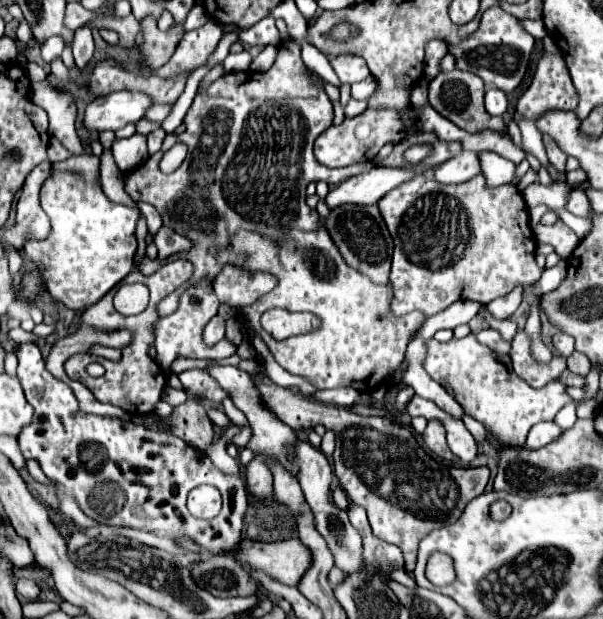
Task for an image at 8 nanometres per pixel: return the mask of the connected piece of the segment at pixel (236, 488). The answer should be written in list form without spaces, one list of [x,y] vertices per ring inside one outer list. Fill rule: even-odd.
[[[35,343],[17,345],[17,359],[19,359],[19,367],[17,367],[19,383],[23,385],[23,393],[25,393],[27,401],[35,409],[31,425],[27,425],[23,429],[23,433],[17,437],[19,449],[25,457],[25,461],[29,461],[31,457],[37,459],[49,479],[53,479],[55,483],[59,483],[67,491],[71,491],[75,501],[79,503],[81,511],[87,517],[91,517],[99,525],[131,527],[131,529],[139,529],[139,531],[161,533],[175,541],[189,539],[213,555],[227,555],[227,557],[235,555],[235,551],[241,545],[243,515],[249,505],[249,495],[247,495],[243,477],[227,477],[225,473],[219,473],[219,469],[215,469],[215,465],[203,451],[195,451],[179,437],[173,437],[167,433],[155,433],[133,421],[81,413],[71,387],[65,385],[63,381],[55,379],[51,373],[47,373],[45,361]],[[203,483],[215,485],[223,495],[221,513],[209,521],[191,517],[191,513],[187,511],[187,505],[185,505],[189,491]]]

